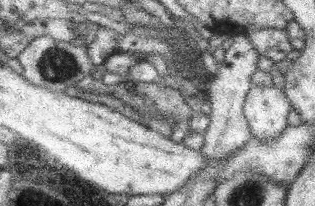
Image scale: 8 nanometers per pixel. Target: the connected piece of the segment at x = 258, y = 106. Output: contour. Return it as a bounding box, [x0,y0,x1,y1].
[244,86,292,143]

